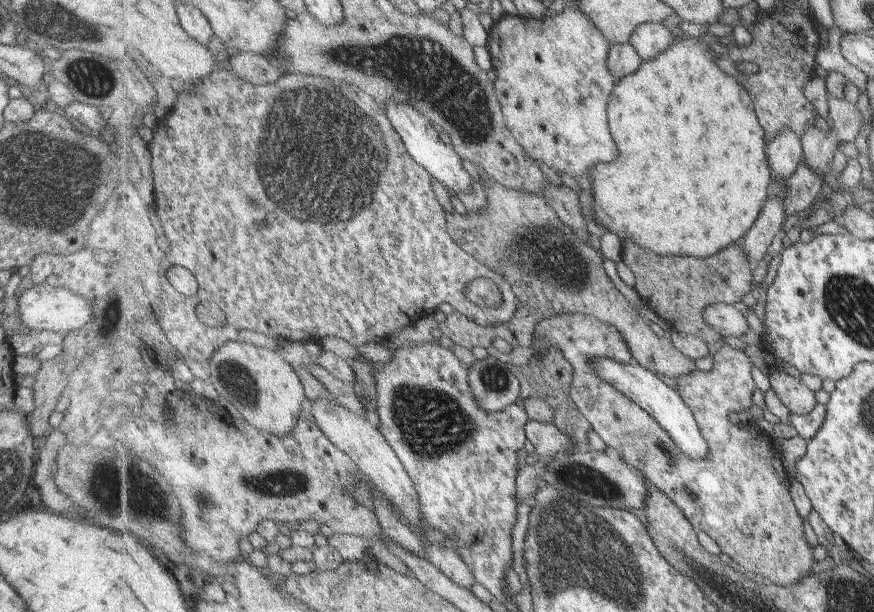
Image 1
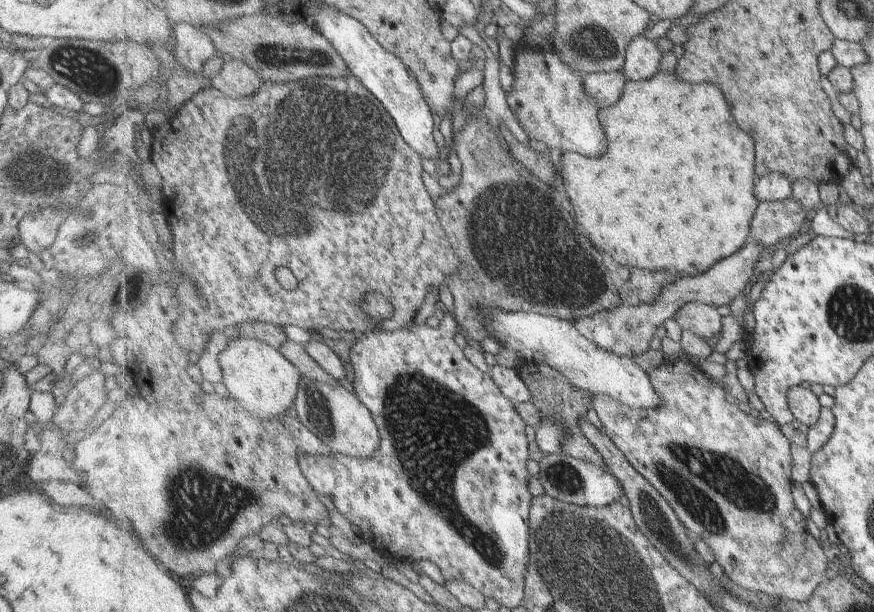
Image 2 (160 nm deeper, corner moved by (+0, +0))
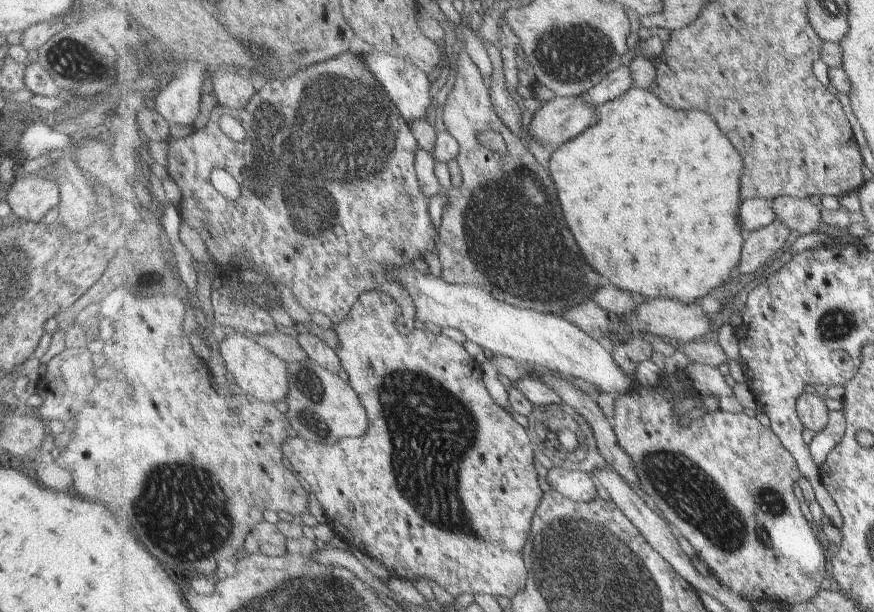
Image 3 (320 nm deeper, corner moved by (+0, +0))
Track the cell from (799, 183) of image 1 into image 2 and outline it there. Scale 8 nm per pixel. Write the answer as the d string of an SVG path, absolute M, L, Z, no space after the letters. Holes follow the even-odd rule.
M791 196L789 199L777 201L776 203L770 201L761 202L754 214L750 236L766 248L775 246L777 243L783 245L788 239L797 234L799 226L808 218L801 205Z

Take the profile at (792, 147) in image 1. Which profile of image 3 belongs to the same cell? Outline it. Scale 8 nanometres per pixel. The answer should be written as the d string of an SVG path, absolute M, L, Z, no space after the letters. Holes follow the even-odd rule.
M751 199L740 204L738 218L744 236L751 231L768 227L776 220L776 214L772 204L775 199Z

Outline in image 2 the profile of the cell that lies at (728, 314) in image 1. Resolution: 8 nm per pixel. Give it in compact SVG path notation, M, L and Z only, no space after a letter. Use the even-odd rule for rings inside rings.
M697 301L682 306L674 320L682 330L709 338L717 333L720 334L721 328L723 328L723 318L721 317L716 307Z

